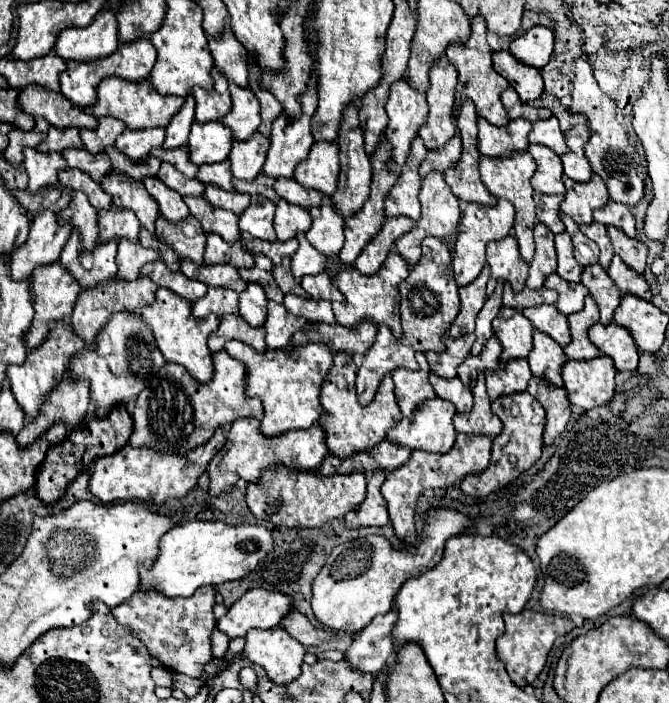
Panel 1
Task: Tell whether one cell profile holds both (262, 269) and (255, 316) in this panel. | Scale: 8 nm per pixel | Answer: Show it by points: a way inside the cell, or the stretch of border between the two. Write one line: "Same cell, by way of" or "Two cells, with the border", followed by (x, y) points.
Two cells, with the border (247, 283), (255, 281), (256, 283), (262, 285), (266, 297), (269, 300)

